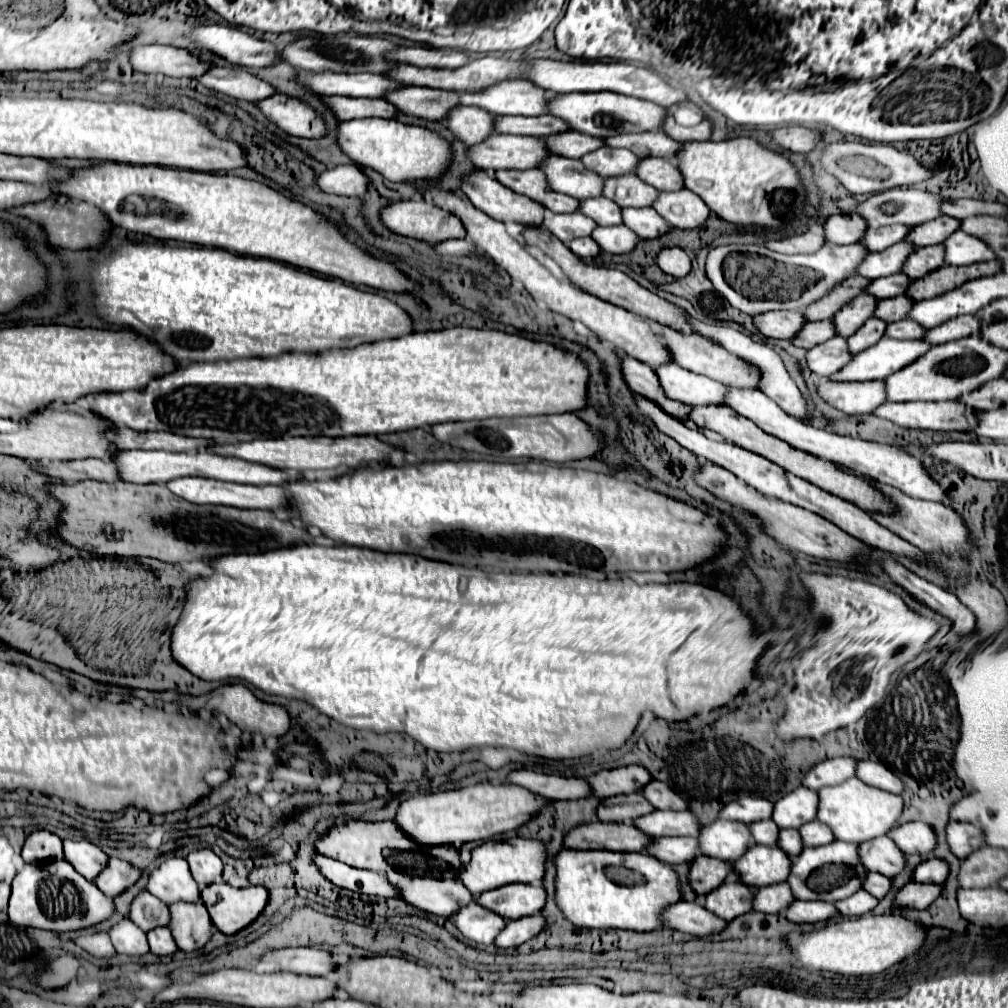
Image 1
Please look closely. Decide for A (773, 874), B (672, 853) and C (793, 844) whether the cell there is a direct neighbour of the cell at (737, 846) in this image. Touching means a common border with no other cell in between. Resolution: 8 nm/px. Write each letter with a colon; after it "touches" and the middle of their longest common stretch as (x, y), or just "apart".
A: touches (745, 853)
B: touches (699, 845)
C: apart

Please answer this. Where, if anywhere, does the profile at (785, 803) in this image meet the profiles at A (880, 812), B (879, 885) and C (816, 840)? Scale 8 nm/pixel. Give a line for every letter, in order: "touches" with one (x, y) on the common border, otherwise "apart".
A: touches (818, 805)
B: apart
C: touches (807, 822)

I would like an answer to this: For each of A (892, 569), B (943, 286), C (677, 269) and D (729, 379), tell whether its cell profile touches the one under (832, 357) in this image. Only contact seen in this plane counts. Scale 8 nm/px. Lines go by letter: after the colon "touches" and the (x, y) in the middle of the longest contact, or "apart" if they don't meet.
A: apart
B: apart
C: apart
D: apart

